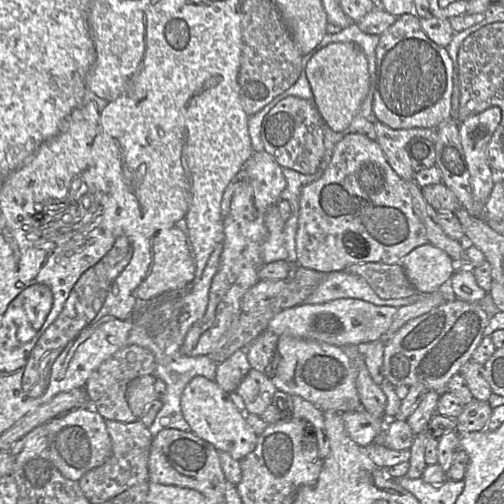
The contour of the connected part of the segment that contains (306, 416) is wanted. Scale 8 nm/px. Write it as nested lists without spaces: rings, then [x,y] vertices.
[[[292,395],[291,413],[293,417],[305,420],[312,426],[319,456],[325,460],[330,453],[330,442],[325,428],[324,412],[304,398]]]

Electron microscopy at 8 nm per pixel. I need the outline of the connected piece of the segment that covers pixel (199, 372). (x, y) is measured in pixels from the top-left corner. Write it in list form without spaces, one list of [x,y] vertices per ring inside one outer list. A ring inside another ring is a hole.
[[[219,244],[211,253],[202,277],[184,295],[173,299],[152,299],[152,302],[140,302],[135,309],[136,322],[129,332],[128,345],[142,346],[153,353],[156,362],[154,376],[166,384],[166,393],[162,399],[163,406],[149,427],[149,432],[153,437],[160,431],[170,428],[191,431],[181,411],[182,393],[195,376],[204,376],[211,380],[215,378],[218,364],[210,356],[186,356],[181,353],[181,346],[188,330],[206,312],[210,286],[218,271],[222,251],[222,244]],[[144,307],[144,314],[137,314]]]

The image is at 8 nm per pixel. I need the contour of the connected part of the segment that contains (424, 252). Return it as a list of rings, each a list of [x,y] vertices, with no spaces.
[[[431,243],[413,249],[402,260],[406,276],[417,292],[430,294],[449,284],[458,269],[443,250]]]

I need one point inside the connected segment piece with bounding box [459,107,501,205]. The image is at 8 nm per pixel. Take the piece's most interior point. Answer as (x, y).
(476, 131)

